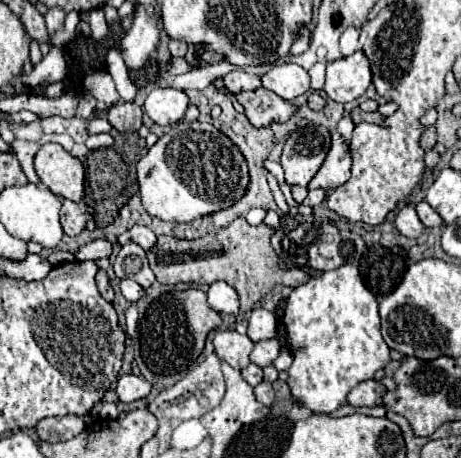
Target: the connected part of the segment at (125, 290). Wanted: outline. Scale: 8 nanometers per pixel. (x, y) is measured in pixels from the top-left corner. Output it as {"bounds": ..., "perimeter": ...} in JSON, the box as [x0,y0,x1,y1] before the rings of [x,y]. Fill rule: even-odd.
{"bounds":[119,278,143,302],"perimeter":[[[131,278],[119,280],[119,288],[121,288],[121,294],[123,294],[129,302],[135,302],[135,300],[139,300],[139,298],[143,296],[143,288],[141,288],[137,282],[133,282]]]}

